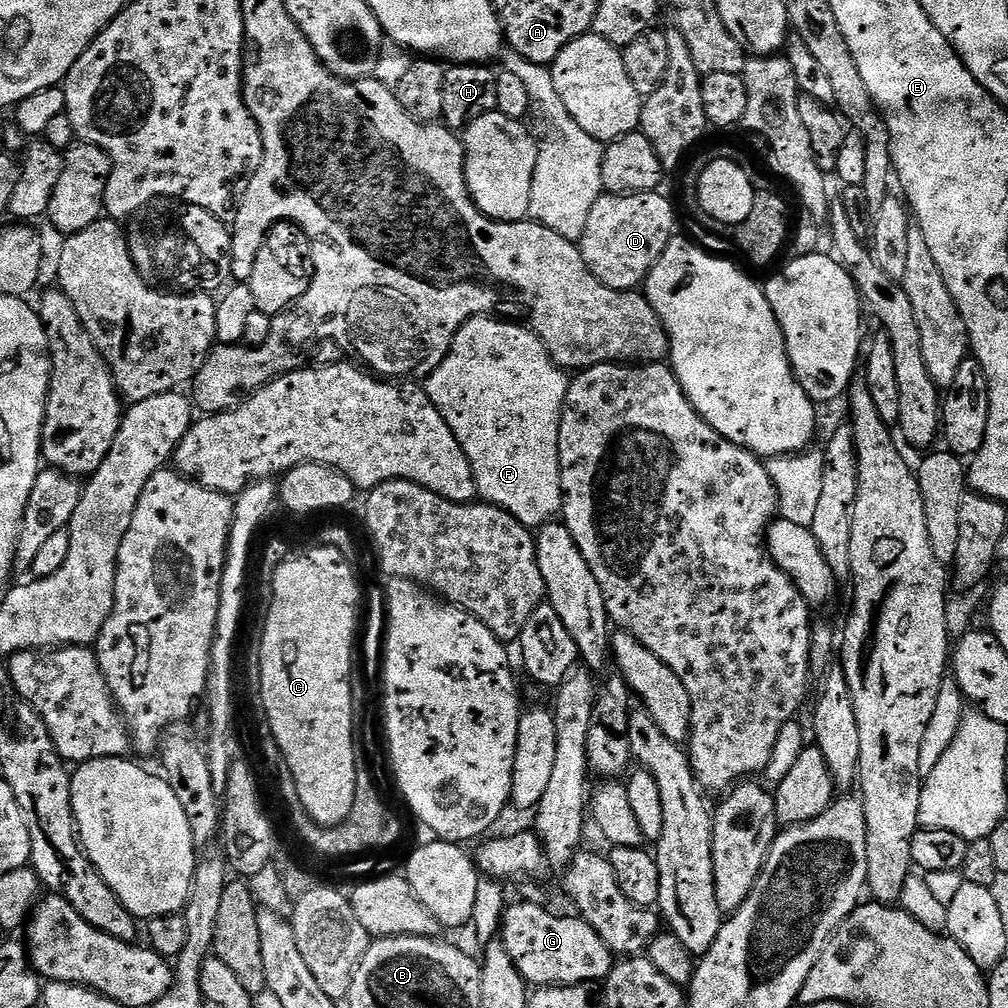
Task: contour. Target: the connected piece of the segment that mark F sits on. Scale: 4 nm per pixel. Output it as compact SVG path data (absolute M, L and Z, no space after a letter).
M481 314L472 317L456 331L456 337L452 340L452 351L444 355L444 361L433 372L427 373L426 391L428 397L434 402L436 409L442 414L442 418L450 426L450 430L458 438L466 458L472 463L472 473L476 479L476 491L485 501L504 508L525 522L545 521L561 511L562 493L560 490L560 451L558 450L558 434L560 433L560 419L564 409L564 399L568 393L570 376L565 369L553 360L548 353L548 347L544 341L532 331L531 327L520 324L507 324L504 320L495 320L492 314Z

